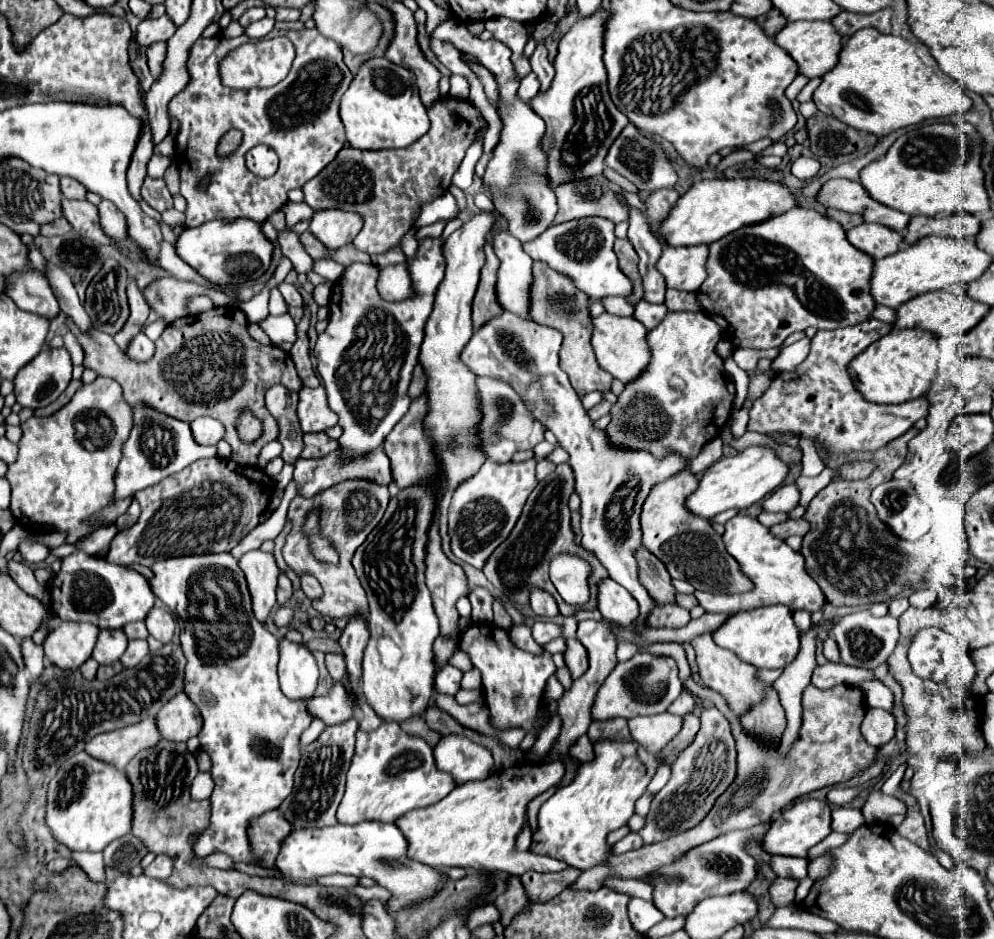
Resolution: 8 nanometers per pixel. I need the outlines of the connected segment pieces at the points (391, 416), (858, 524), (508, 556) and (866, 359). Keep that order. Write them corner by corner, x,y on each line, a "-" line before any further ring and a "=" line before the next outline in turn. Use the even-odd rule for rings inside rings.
424,237
420,239
416,255
406,259
414,291
410,299
384,301
376,289
380,267
366,263
350,263
332,287
328,327
318,335
314,357
316,371
328,393
328,405
338,415
338,423
344,429
338,441
346,457
358,457
380,449
384,437
412,403
408,397
412,371
418,363
434,293
444,279
442,245
442,237
=
912,427
908,433
900,435
884,449
874,453
850,453
844,463
874,461
876,469
870,477
850,481
842,475
834,475
832,481
810,501
804,519
810,523
808,535
804,535
802,555
806,559
806,571
820,585
826,601
832,605
868,605
876,601
888,603
896,597
904,585
914,587
932,557
924,549
924,541
900,541
884,529
884,523
876,517
874,505
870,503
870,493
880,483
892,479
894,471
904,463
908,441
918,435
=
562,463
556,467
556,471
552,475
548,475
544,481
540,481
536,485
536,489
530,493
524,511
518,519
518,523
514,525
510,537
490,555
490,559
484,565
484,575
488,577
488,581
500,591
504,593
516,607
528,607
528,595
534,589
546,589
558,603
558,609
562,615
574,615
576,609
594,609
596,607
596,593
598,593
598,583
602,579
608,577
606,569
600,565
600,561
592,555
588,555
586,549
574,545
574,533
570,529
570,507
568,507
568,497
574,491
574,473
572,467
568,463
-
562,553
570,553
570,555
578,555
584,561
590,563
592,573
590,573
590,603
584,605
568,605
558,591
554,589
554,583
548,577
548,569
550,569
550,561
556,555
=
892,329
886,337
872,343
848,365
854,387
862,393
866,401
880,405
898,405
922,397
936,375
938,345
934,335
926,331
900,331

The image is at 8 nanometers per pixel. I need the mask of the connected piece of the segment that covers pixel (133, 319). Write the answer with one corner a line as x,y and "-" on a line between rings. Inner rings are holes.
134,281
128,283
128,303
130,303
128,323
114,335
114,341
116,341
122,349
126,349
126,345
130,343
130,339
144,329
146,319
148,319
148,311
150,311
144,295
138,291
138,287
136,287

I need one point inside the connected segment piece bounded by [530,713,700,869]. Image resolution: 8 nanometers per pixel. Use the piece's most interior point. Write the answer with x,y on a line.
573,824

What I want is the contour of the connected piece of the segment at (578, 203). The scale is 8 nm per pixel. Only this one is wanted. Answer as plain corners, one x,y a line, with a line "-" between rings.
604,175
592,179
572,181
556,187
558,213
554,223
564,223
580,217
606,217
614,223
628,221
628,207
616,199
616,191
610,187
610,181

